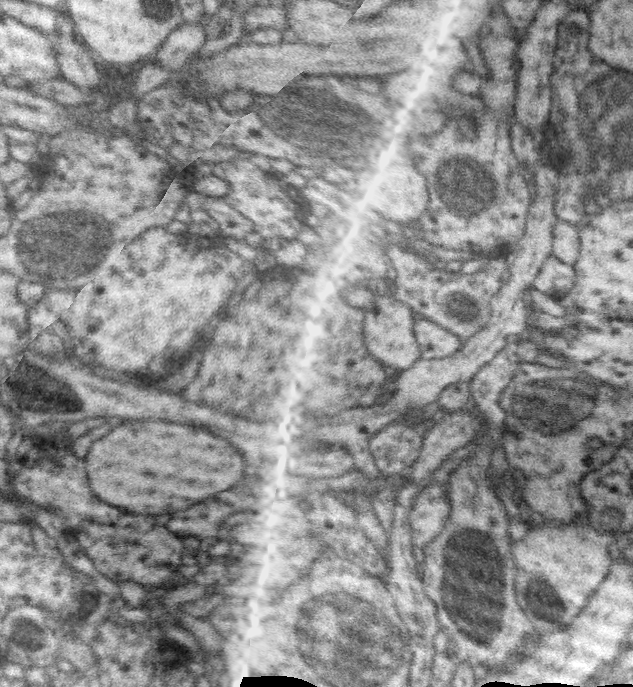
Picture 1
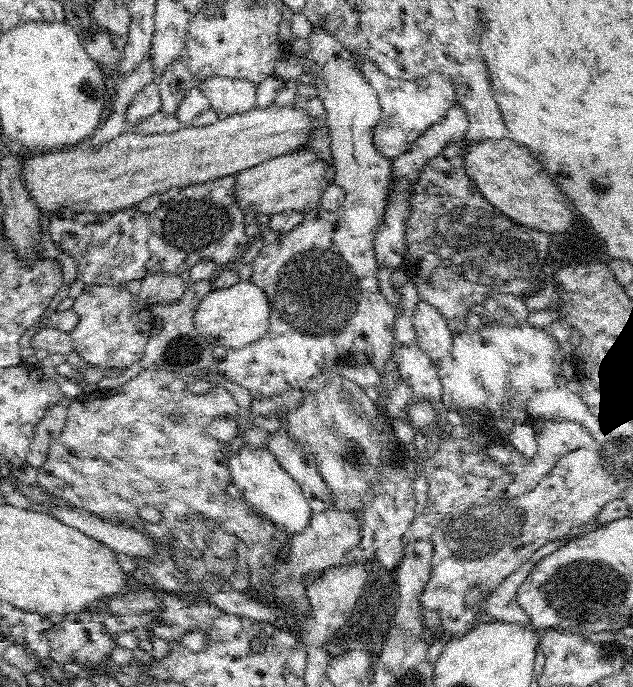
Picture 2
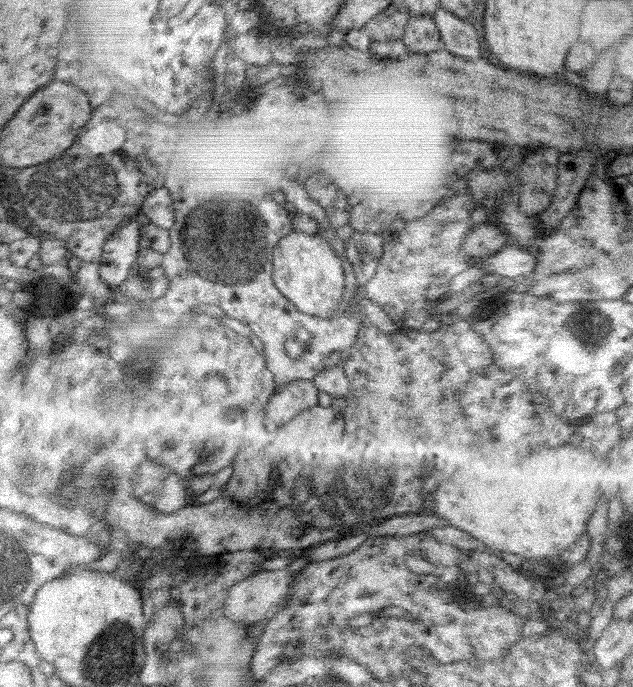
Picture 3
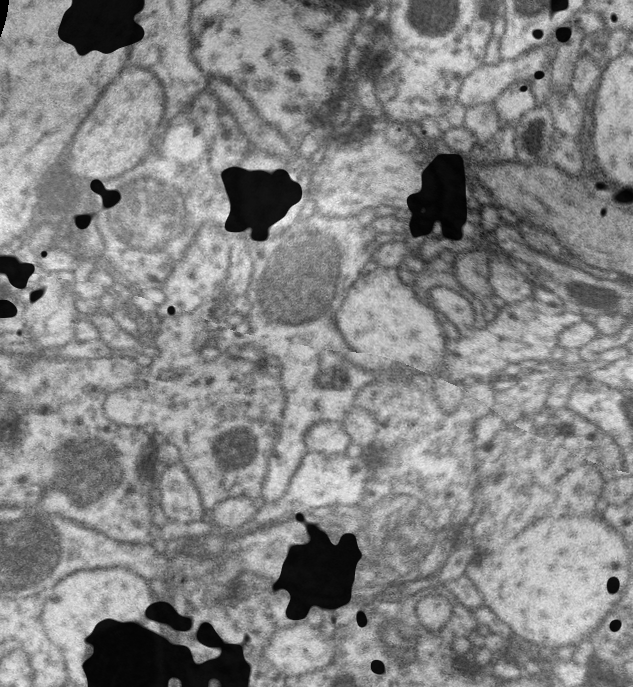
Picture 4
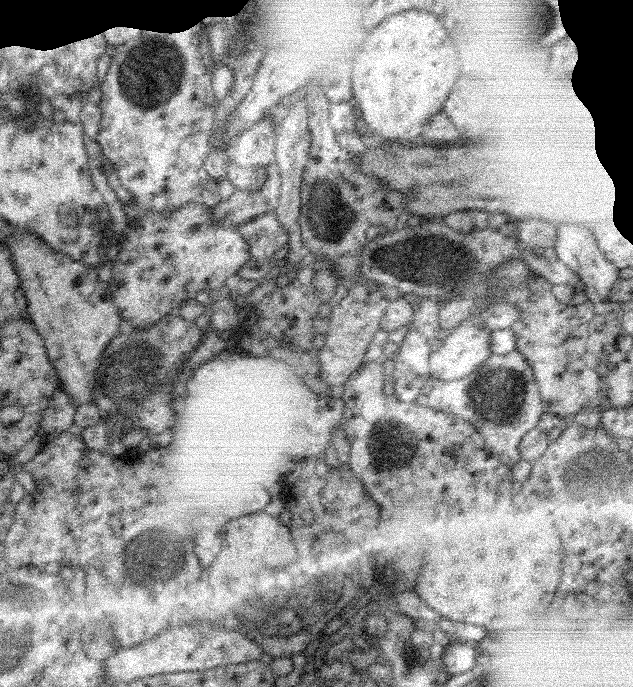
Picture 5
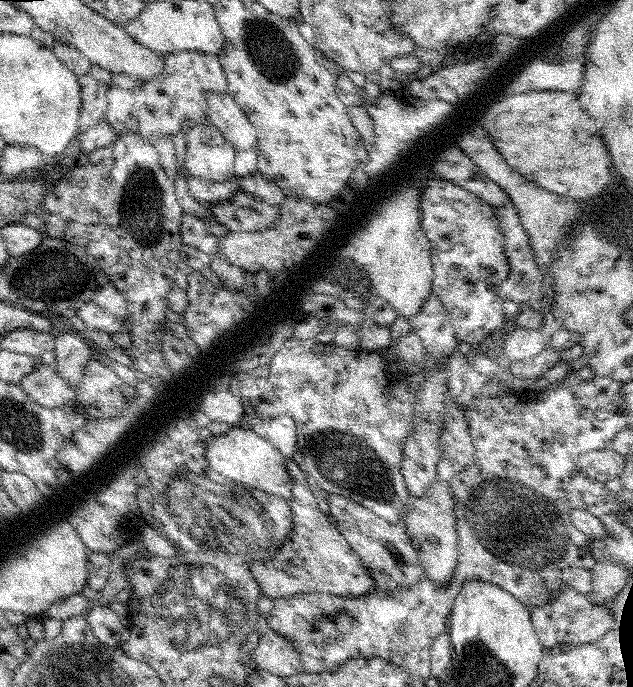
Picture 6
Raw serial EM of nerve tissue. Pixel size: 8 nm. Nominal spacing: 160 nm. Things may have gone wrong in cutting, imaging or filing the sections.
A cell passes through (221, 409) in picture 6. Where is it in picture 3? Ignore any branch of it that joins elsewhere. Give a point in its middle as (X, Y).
(304, 394)

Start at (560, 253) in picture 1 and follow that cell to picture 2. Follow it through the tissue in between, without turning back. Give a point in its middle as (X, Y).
(434, 335)

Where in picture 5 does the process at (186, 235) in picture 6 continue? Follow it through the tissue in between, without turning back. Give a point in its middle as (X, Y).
(265, 234)

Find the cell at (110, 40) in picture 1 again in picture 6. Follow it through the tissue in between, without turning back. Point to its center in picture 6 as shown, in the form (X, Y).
(22, 89)

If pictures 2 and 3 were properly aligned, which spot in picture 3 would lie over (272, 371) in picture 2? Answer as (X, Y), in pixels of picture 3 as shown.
(278, 325)

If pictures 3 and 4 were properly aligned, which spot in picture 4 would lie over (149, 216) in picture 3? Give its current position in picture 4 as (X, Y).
(224, 261)

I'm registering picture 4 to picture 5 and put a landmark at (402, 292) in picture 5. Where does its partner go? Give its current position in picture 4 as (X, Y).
(597, 320)

